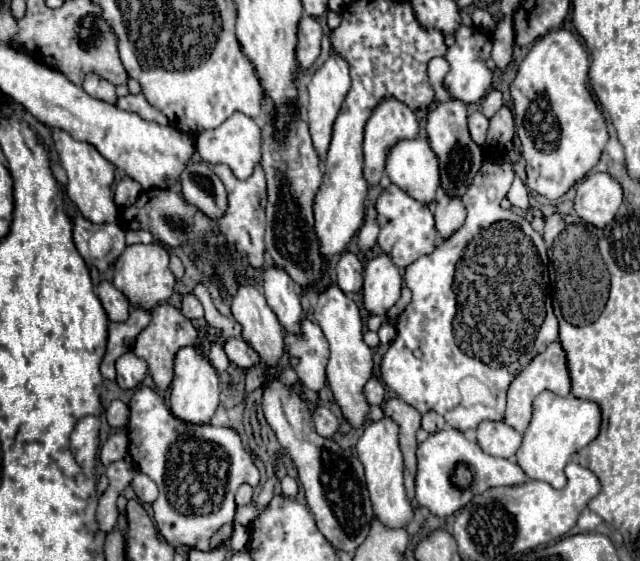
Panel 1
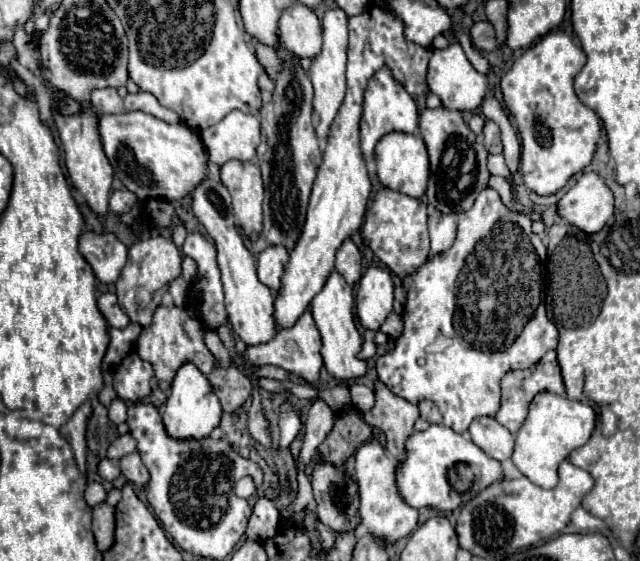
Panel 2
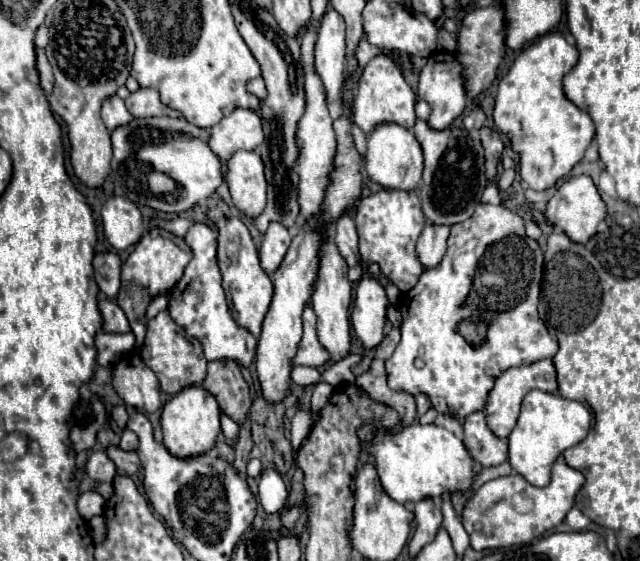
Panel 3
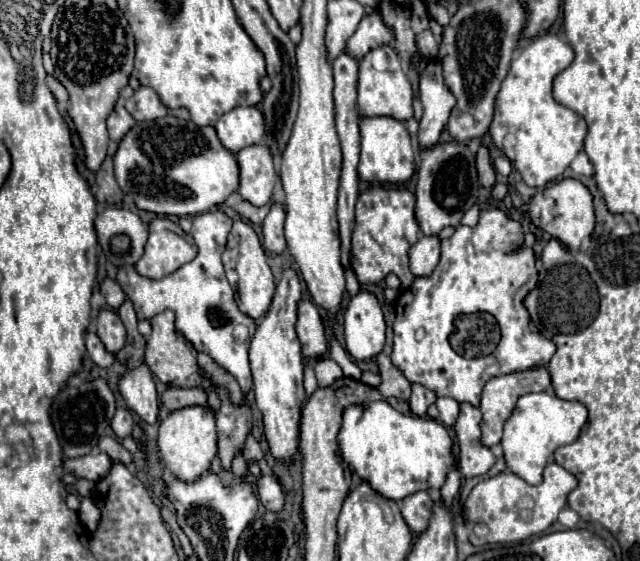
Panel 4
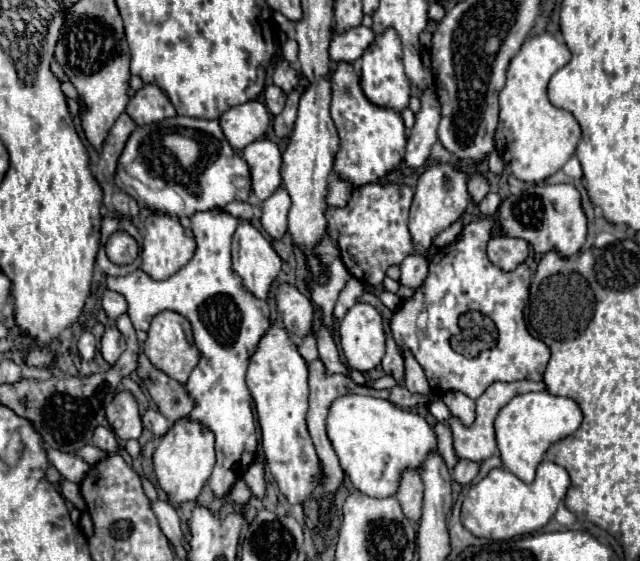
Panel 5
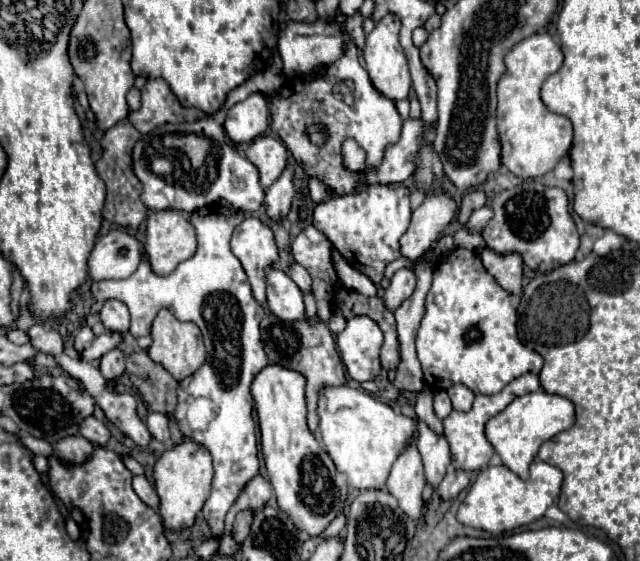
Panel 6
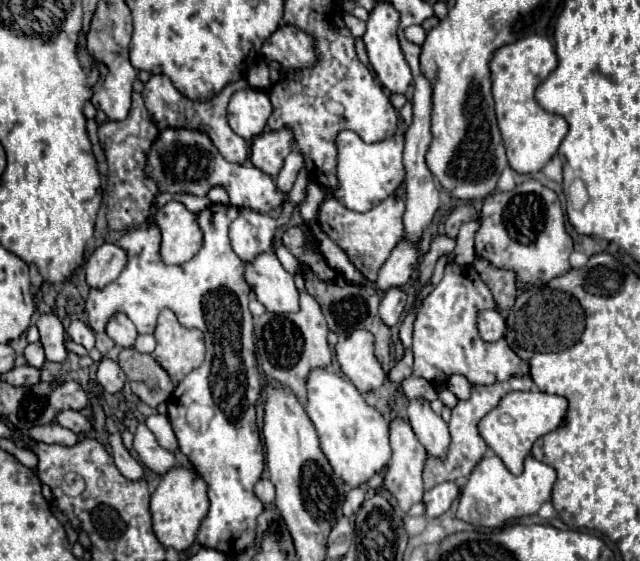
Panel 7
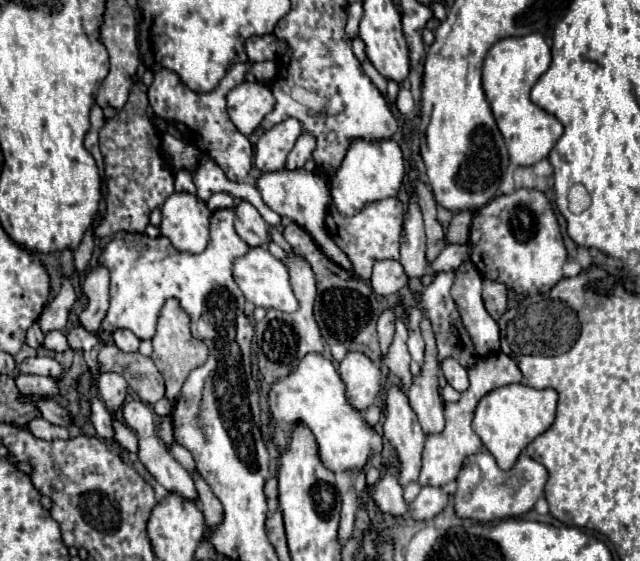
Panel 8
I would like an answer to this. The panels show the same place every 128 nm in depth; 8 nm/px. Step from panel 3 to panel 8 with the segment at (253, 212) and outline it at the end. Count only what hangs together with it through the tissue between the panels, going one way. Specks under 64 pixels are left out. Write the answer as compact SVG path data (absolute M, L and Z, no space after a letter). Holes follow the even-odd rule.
M288 118L266 130L256 144L256 166L262 172L282 170L286 164L286 156L300 134L302 124L296 118Z

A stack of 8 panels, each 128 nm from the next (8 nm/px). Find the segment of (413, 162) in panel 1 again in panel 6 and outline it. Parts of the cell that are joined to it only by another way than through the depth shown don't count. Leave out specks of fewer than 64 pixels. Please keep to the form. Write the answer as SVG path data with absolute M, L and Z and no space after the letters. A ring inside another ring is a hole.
M348 42L344 46L344 54L336 62L328 64L320 76L284 84L274 94L270 104L270 128L276 136L282 138L294 160L310 178L318 178L334 194L348 194L360 186L360 176L342 168L342 140L346 140L348 136L354 138L366 150L368 164L378 166L384 156L384 148L400 138L402 120L394 102L374 88L368 72L358 62L358 48ZM338 112L342 112L346 120L342 120ZM312 124L320 124L326 132L326 140L322 146L312 144L308 138L308 128Z

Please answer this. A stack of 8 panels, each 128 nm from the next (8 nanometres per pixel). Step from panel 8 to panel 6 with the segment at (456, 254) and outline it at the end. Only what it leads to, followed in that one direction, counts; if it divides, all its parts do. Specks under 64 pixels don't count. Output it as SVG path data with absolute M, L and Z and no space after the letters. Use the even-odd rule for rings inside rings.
M484 206L484 208L476 210L476 212L472 212L472 216L468 218L466 230L468 230L470 234L478 234L478 232L488 224L488 220L490 220L490 218L492 218L492 208Z

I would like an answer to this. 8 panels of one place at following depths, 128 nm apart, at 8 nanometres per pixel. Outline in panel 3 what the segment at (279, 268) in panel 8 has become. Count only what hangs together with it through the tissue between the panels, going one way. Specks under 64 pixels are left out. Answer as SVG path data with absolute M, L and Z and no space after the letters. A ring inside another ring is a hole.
M312 306L304 308L302 320L304 320L304 334L302 334L302 340L298 344L298 352L296 352L294 364L322 368L330 360L330 354L320 344L320 340L316 336L316 314L314 314Z

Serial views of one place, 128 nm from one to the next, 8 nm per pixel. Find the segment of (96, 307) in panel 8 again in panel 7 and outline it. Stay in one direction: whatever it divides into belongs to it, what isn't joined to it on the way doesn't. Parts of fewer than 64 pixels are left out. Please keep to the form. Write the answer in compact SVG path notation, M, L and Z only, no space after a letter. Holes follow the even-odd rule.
M104 244L86 262L86 284L90 288L104 288L120 276L124 266L126 252L116 244Z

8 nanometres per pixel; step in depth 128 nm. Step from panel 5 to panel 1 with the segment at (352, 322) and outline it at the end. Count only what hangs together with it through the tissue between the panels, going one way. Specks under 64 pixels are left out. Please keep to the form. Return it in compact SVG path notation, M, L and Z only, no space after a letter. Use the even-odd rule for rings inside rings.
M380 254L378 258L370 260L364 270L364 308L370 314L384 316L400 298L402 276L398 268L392 264L388 254Z

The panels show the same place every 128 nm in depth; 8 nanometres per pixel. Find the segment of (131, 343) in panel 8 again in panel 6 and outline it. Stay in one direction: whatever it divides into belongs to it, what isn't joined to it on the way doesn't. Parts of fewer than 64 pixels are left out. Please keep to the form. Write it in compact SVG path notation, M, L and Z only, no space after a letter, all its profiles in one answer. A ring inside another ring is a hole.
M108 300L100 312L100 320L106 326L106 330L112 332L128 332L130 328L130 312L126 308L126 304L118 302L118 300Z

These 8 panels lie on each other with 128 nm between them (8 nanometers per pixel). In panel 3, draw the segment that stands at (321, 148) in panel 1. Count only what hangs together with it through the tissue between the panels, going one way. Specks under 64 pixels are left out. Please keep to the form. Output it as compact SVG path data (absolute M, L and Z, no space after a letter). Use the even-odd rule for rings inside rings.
M328 8L324 14L318 40L316 40L316 72L320 74L326 86L328 102L340 100L342 96L342 82L344 82L344 32L346 24L344 18L334 10Z

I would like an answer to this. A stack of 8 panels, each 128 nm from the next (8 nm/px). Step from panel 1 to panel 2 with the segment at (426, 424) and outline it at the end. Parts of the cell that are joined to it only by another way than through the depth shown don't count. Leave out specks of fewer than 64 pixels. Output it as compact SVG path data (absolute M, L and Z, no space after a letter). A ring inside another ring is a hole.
M422 400L422 402L418 404L418 408L420 408L420 418L428 420L430 424L440 424L440 422L442 422L442 416L440 416L436 404L432 404L430 400Z

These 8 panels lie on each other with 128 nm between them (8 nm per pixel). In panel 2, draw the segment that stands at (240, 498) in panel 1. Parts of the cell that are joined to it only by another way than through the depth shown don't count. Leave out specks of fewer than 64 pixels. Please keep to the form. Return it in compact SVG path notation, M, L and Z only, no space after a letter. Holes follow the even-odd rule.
M250 476L241 478L234 487L235 494L244 499L248 499L255 494L256 490L255 484Z

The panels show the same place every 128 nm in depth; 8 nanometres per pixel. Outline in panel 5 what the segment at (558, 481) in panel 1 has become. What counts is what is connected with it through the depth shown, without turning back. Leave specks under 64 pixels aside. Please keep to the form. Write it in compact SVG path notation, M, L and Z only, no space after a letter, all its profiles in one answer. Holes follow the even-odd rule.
M530 392L520 394L510 400L494 420L496 442L500 444L502 466L516 474L520 480L530 484L534 480L536 468L542 462L550 444L570 436L582 422L582 412L572 398L554 396L550 392Z

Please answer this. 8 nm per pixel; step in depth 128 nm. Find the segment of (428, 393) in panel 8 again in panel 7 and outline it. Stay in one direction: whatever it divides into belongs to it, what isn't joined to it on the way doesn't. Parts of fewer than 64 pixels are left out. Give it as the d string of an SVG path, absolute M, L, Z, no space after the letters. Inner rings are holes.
M410 400L408 420L420 444L426 448L428 456L444 456L450 444L448 426L440 414L430 408L428 400Z

